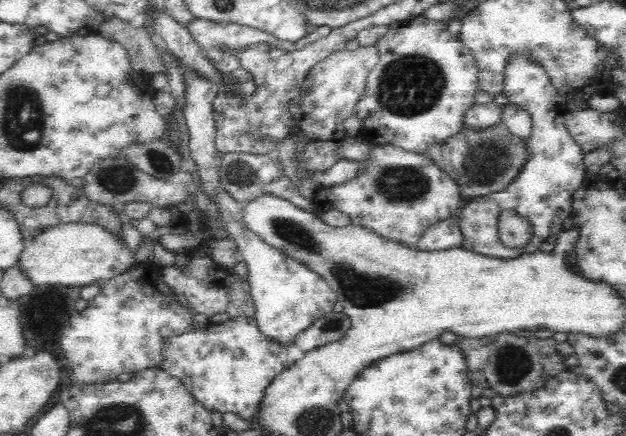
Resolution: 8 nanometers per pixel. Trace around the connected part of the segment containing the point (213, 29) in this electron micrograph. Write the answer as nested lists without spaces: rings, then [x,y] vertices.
[[[197,17],[191,18],[191,20],[187,22],[184,27],[197,41],[199,48],[205,56],[213,62],[215,69],[219,69],[223,75],[231,75],[231,77],[235,77],[239,83],[249,82],[249,80],[252,79],[252,74],[240,65],[240,62],[236,57],[236,52],[238,50],[246,49],[259,43],[266,43],[271,47],[287,52],[291,52],[292,50],[301,50],[303,47],[313,44],[313,42],[317,42],[317,40],[321,40],[321,38],[329,36],[329,33],[332,30],[330,26],[317,27],[313,32],[311,32],[311,34],[307,34],[305,38],[301,38],[299,42],[295,42],[295,44],[293,44],[289,41],[281,41],[278,38],[263,32],[262,30],[257,30],[249,26],[241,26],[227,22],[213,22]]]

